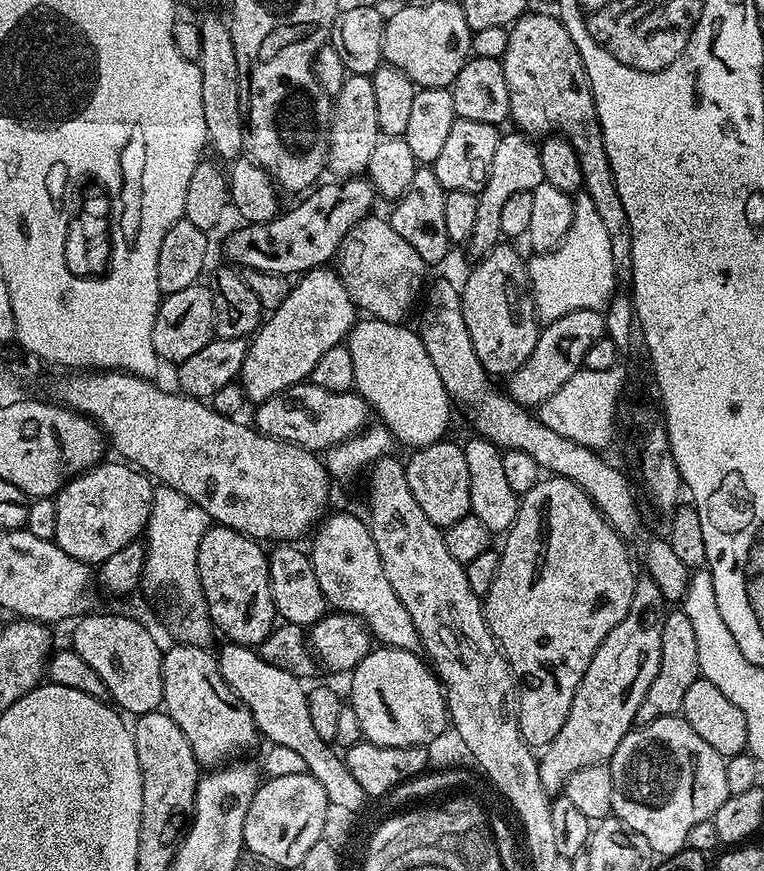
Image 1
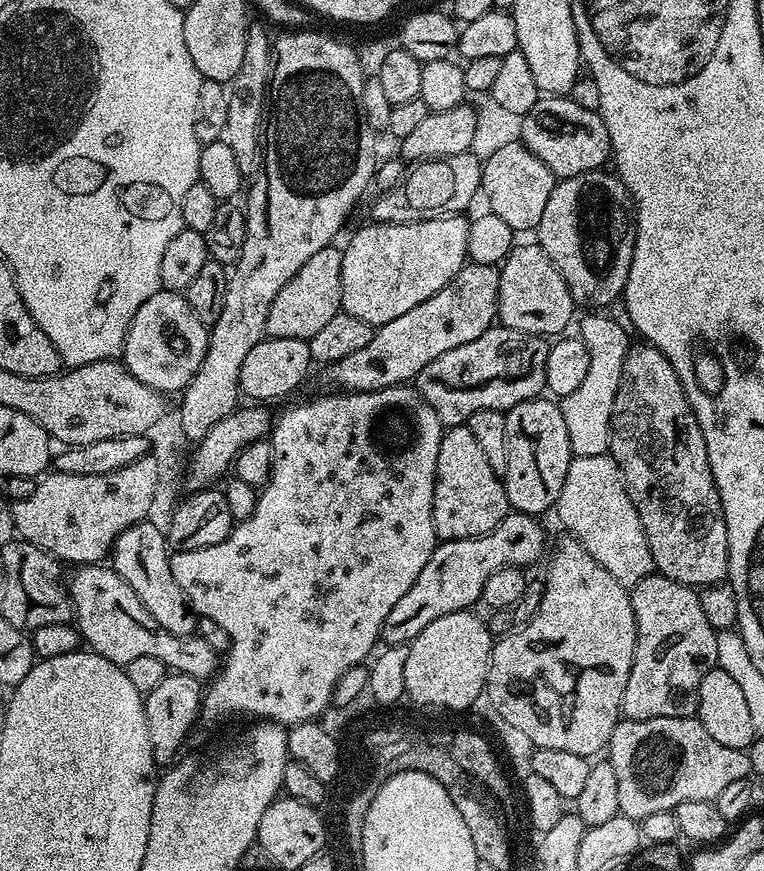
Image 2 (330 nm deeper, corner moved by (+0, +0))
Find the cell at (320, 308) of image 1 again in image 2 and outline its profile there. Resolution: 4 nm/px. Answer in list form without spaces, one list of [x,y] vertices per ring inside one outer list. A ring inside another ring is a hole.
[[[463,215],[442,216],[438,220],[417,220],[403,224],[385,224],[368,222],[352,236],[342,251],[342,290],[340,306],[343,311],[354,314],[354,318],[362,318],[362,322],[379,326],[386,322],[394,322],[406,310],[414,310],[426,298],[438,294],[455,278],[458,270],[468,260],[468,226],[469,221]]]

